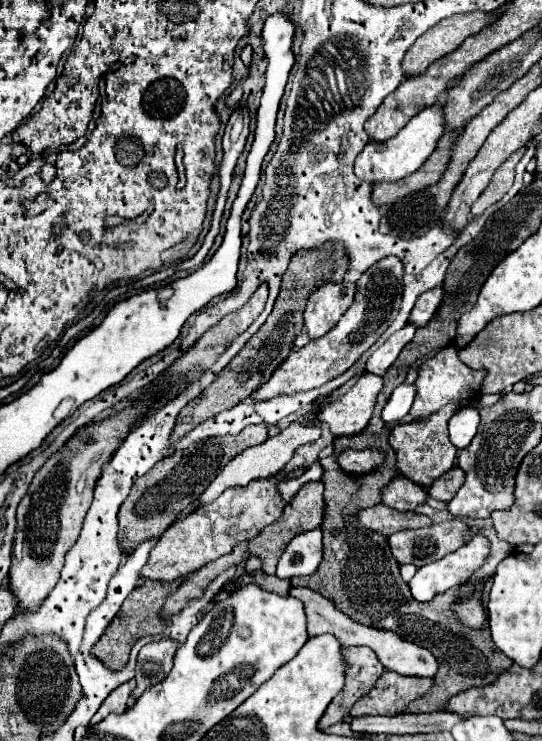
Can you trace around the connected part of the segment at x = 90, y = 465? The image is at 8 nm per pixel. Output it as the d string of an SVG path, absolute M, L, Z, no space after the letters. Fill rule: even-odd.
M136 401L120 411L112 411L108 419L82 427L34 473L16 509L16 537L12 545L10 589L16 591L20 609L36 609L58 583L64 555L80 535L82 519L90 509L102 467L122 445L130 429L144 417L144 407L144 403Z

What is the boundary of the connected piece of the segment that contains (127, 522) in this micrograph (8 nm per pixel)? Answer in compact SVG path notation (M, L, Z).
M266 423L250 425L242 429L236 437L234 435L224 435L224 437L214 437L214 439L204 439L198 441L198 445L192 445L188 449L176 449L176 453L160 459L152 471L148 471L144 477L136 479L136 485L132 485L132 493L126 497L124 505L120 507L118 521L120 521L120 547L130 553L138 543L146 539L158 539L184 509L196 501L196 497L214 481L214 477L224 469L228 461L232 461L236 455L240 455L244 449L260 445L268 439L266 433Z

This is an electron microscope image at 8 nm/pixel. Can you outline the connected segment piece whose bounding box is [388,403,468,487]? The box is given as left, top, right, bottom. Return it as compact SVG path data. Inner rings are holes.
M452 403L452 405L446 405L444 409L432 413L430 417L426 419L420 419L420 421L412 421L412 423L406 423L406 425L394 425L390 429L390 437L388 437L388 443L392 445L392 449L396 451L396 465L398 465L398 471L422 485L422 487L430 487L440 475L444 475L446 471L450 471L454 467L454 459L456 459L456 447L450 443L448 439L448 419L462 407L468 407L468 405L458 405L458 403Z

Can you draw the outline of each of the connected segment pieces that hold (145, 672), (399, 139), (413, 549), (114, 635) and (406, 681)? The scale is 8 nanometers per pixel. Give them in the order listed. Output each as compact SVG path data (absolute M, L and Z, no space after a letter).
M168 637L150 641L140 649L136 663L136 689L132 691L132 701L136 701L148 687L156 685L170 673L176 649L178 643Z
M440 103L430 105L426 109L422 109L422 113L414 115L408 125L404 129L398 131L398 135L394 135L388 141L370 141L360 155L356 157L354 163L354 173L356 177L364 179L364 181L400 181L408 175L412 175L416 169L422 167L422 163L432 155L432 151L438 145L438 139L444 135L446 131L446 123L444 123L444 107Z
M452 519L416 531L398 531L388 537L388 545L400 565L412 563L424 567L430 561L438 561L460 549L466 529L466 521Z
M176 579L176 581L144 581L140 587L136 587L128 597L126 601L122 603L118 615L112 619L112 623L106 627L106 631L102 633L102 637L98 639L98 643L92 647L92 655L96 659L100 659L110 671L120 671L124 669L124 665L128 663L128 657L130 657L130 649L134 647L134 643L144 637L144 635L158 635L162 633L164 629L164 619L158 617L160 613L160 607L164 605L166 597L170 593L174 593L178 589L178 585L182 583L182 579Z
M384 671L376 685L352 707L352 717L362 715L396 715L406 705L422 697L432 687L428 677L404 677L394 671Z

